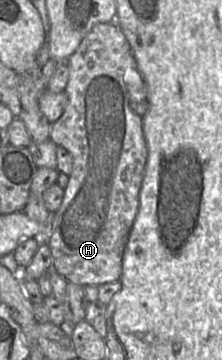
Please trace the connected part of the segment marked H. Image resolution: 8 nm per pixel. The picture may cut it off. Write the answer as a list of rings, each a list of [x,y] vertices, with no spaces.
[[[115,22],[99,23],[82,39],[74,53],[67,59],[66,65],[69,69],[69,78],[64,92],[67,95],[67,106],[61,117],[51,124],[50,139],[56,145],[68,150],[73,158],[73,169],[69,176],[67,187],[64,190],[63,201],[52,215],[52,225],[50,233],[45,234],[41,240],[47,243],[53,257],[53,269],[57,271],[68,282],[80,286],[98,286],[105,283],[120,281],[122,273],[123,252],[128,241],[129,233],[135,220],[139,208],[139,192],[145,173],[145,166],[148,158],[148,148],[143,134],[142,117],[136,115],[130,108],[129,94],[125,84],[125,70],[127,68],[137,68],[129,42],[121,29]]]

